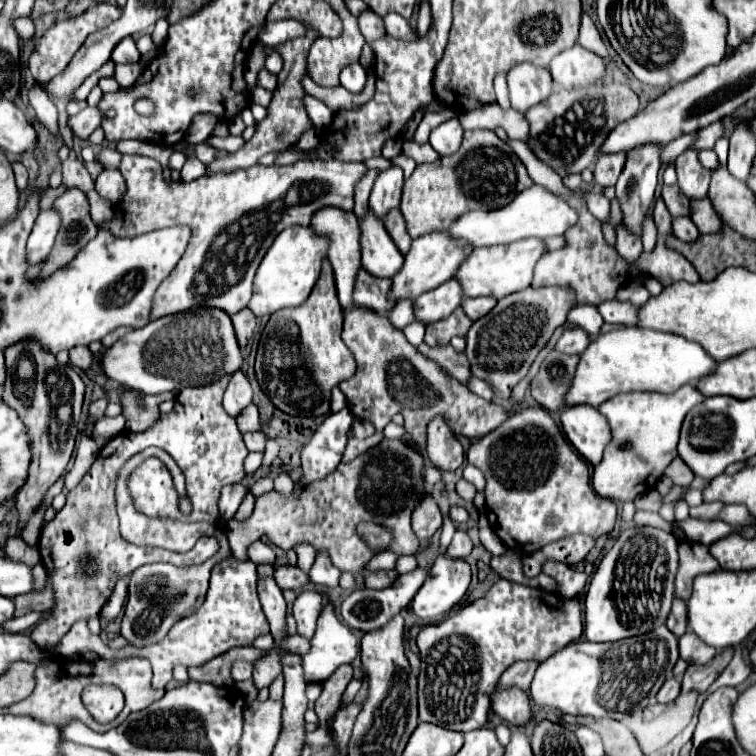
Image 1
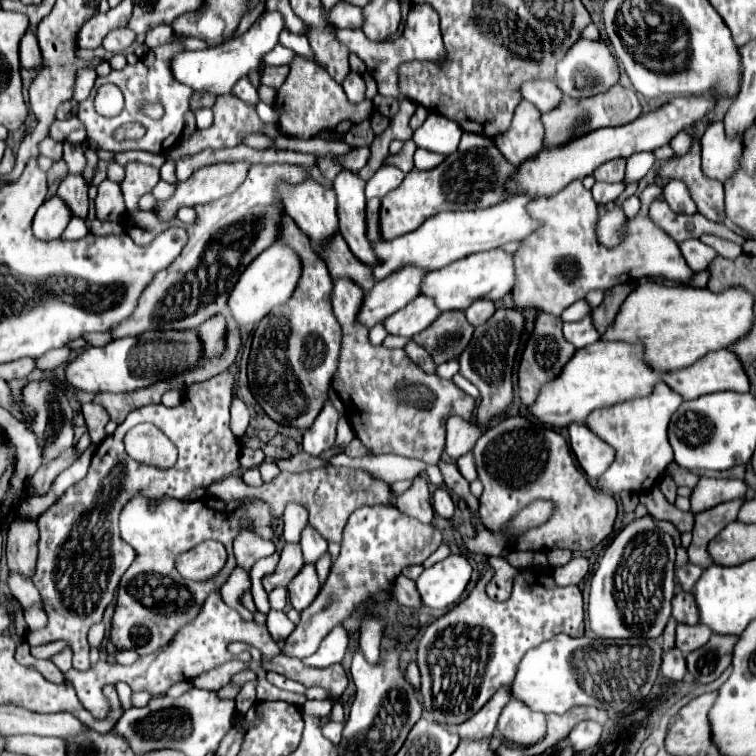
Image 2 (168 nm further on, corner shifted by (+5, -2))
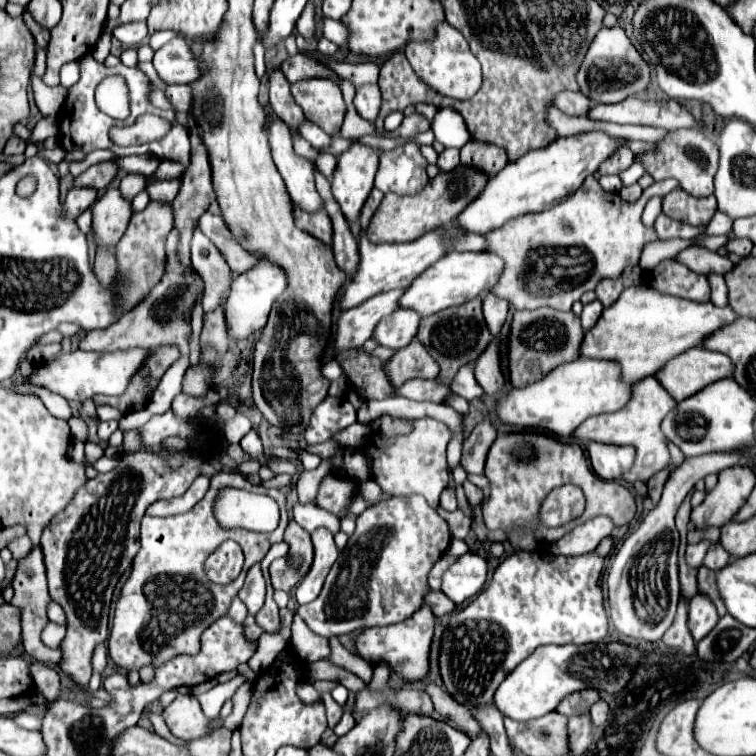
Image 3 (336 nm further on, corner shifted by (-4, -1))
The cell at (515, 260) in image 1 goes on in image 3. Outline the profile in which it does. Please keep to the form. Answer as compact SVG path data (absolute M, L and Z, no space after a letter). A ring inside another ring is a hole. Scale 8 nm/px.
M471 251L447 253L447 257L441 257L435 265L431 265L431 269L425 269L415 279L415 283L411 283L405 289L403 297L399 299L399 309L411 309L419 313L421 317L429 317L447 307L463 305L465 301L491 289L499 281L501 271L503 271L503 261L497 255L489 255L481 251L479 253L471 253Z

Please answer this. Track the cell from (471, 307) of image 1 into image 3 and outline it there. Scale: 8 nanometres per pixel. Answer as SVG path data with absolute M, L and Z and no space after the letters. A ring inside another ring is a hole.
M493 293L485 295L483 299L483 315L485 315L485 321L487 321L487 327L493 335L497 335L507 319L507 313L509 313L509 303L505 299L499 299L495 297Z

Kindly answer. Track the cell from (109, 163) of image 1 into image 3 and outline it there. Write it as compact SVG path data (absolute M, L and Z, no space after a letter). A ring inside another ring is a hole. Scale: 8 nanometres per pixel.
M127 173L123 179L121 179L121 185L119 185L119 191L123 193L123 197L127 197L127 201L133 201L133 197L137 193L141 193L145 189L145 177L143 175L135 175L135 173Z

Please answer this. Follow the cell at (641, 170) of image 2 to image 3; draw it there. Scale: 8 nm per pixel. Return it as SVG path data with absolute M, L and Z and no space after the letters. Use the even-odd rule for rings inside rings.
M633 163L629 169L625 169L625 171L621 171L621 173L619 173L619 179L621 179L623 187L629 187L629 185L637 183L637 179L639 179L643 173L645 173L645 169L643 169L641 165Z

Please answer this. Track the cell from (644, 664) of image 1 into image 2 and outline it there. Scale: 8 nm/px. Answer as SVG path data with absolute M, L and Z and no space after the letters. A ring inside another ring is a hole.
M554 636L532 648L520 662L512 682L512 696L522 700L530 710L566 714L574 706L594 706L600 710L622 712L628 698L644 698L650 694L662 666L662 644L652 638L628 640L596 640L588 636L570 638Z

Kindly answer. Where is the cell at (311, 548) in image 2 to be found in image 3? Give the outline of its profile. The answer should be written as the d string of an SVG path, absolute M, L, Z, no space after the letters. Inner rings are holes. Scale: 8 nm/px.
M299 501L293 505L293 519L307 529L309 533L315 531L317 527L327 527L331 533L339 531L339 519L333 513L327 513L325 509L319 509L319 505L315 503L307 503L307 505L299 505Z

